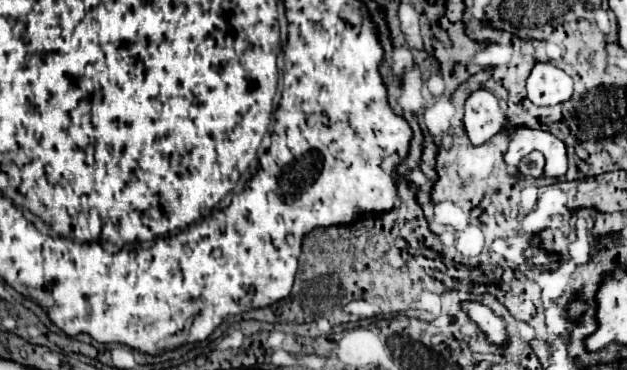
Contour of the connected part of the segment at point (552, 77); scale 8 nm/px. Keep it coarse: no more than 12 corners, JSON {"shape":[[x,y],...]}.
{"shape":[[537,64],[527,80],[535,106],[571,98],[573,80],[553,64]]}

